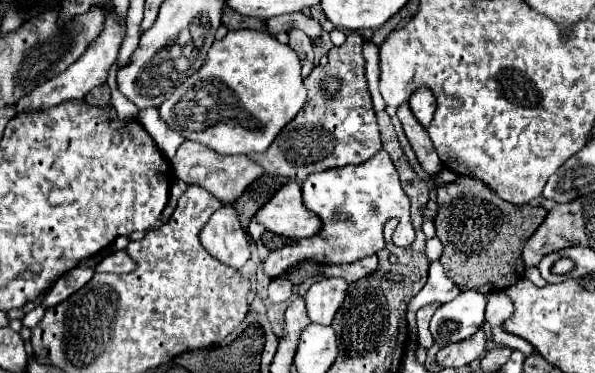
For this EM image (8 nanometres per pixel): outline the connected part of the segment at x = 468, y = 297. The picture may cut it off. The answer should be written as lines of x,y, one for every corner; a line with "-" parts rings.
461,291
453,301
441,305
431,319
435,343
449,345
473,337
485,321
487,297
479,291

